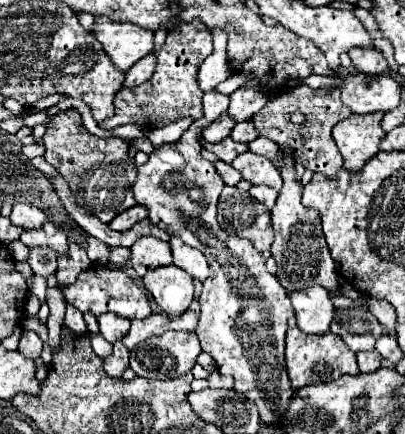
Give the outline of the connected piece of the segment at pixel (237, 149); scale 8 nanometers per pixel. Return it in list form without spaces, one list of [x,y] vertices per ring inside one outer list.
[[[224,138],[222,142],[218,142],[218,144],[214,144],[214,146],[206,146],[210,152],[214,152],[220,160],[224,160],[224,162],[232,162],[238,154],[242,154],[242,152],[246,152],[248,150],[248,144],[240,144],[240,142],[234,142],[232,138]]]

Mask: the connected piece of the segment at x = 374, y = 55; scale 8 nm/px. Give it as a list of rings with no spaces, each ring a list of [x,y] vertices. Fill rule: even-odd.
[[[366,48],[350,50],[350,58],[352,58],[354,68],[362,74],[380,76],[380,74],[388,72],[388,62],[382,56],[382,52],[378,52],[378,50],[366,50]]]

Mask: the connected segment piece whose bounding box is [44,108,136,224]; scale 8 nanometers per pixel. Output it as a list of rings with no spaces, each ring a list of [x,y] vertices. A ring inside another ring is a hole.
[[[70,108],[58,112],[44,134],[44,158],[70,184],[76,202],[84,210],[96,214],[104,224],[108,224],[116,214],[136,204],[134,194],[130,190],[136,178],[136,166],[128,158],[126,140],[92,136],[84,128],[80,130],[80,124],[82,116],[78,114],[78,110]]]

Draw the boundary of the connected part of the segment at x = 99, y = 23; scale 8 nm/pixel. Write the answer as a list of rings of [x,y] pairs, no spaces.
[[[96,18],[92,32],[102,44],[104,52],[110,56],[114,68],[122,72],[146,56],[154,42],[152,30],[134,26],[130,22],[106,22],[106,18]]]

